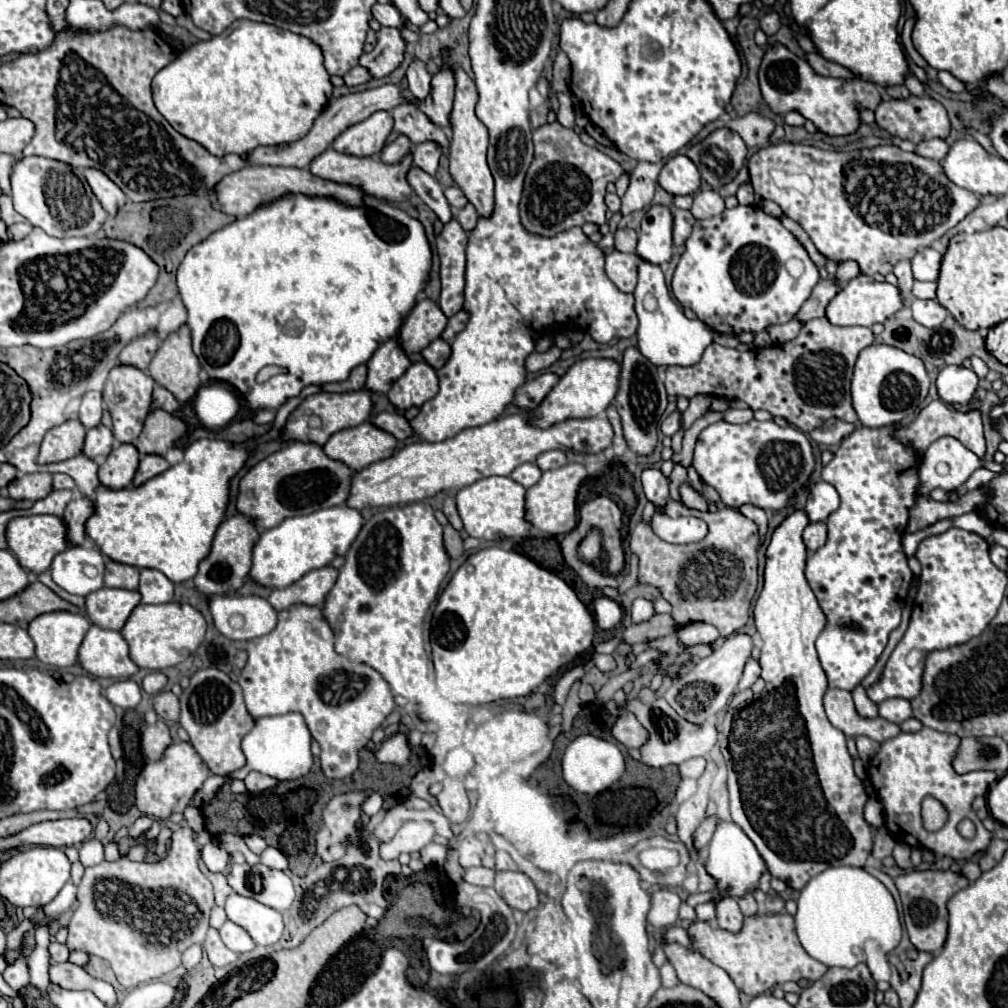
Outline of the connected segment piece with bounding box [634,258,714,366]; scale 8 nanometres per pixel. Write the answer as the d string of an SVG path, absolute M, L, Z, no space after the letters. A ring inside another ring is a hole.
M638 260L638 284L634 290L634 310L638 316L638 350L654 364L654 366L692 366L694 362L698 362L706 350L706 346L714 340L714 330L704 324L702 320L694 318L686 318L682 308L672 300L666 282L664 282L664 274L660 270L660 266L646 262L646 260ZM652 292L658 298L658 310L656 312L646 312L642 306L642 298Z

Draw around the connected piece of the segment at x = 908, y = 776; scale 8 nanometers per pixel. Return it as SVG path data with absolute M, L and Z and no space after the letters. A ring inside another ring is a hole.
M922 728L918 732L900 732L898 736L886 740L880 746L880 750L874 754L874 758L868 764L868 776L878 798L884 804L886 826L896 840L928 850L934 856L970 860L978 852L984 852L994 838L994 834L988 832L982 826L982 822L976 818L976 814L972 812L972 800L978 794L986 794L990 784L998 776L992 770L976 770L968 774L958 774L952 768L952 760L958 752L958 746L960 746L960 738L956 734L946 734L946 732L938 732L930 728ZM928 794L938 798L950 814L948 822L938 832L928 832L922 828L920 802ZM962 818L970 818L976 824L976 836L972 840L962 838L956 830Z

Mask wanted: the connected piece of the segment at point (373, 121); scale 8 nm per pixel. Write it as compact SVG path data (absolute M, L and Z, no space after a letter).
M378 110L366 120L346 128L332 144L336 152L350 156L376 156L382 152L388 134L394 128L394 118L386 110Z

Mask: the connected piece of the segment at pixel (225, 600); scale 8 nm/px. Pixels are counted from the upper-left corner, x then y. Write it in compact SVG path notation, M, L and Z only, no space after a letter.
M210 596L216 628L230 640L250 640L276 626L276 610L260 596Z

